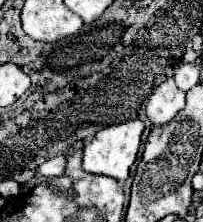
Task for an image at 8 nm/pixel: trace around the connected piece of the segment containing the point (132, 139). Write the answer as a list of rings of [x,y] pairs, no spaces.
[[[128,120],[102,128],[94,140],[84,146],[82,168],[90,174],[102,174],[124,182],[136,160],[142,132],[144,122],[140,120]]]

